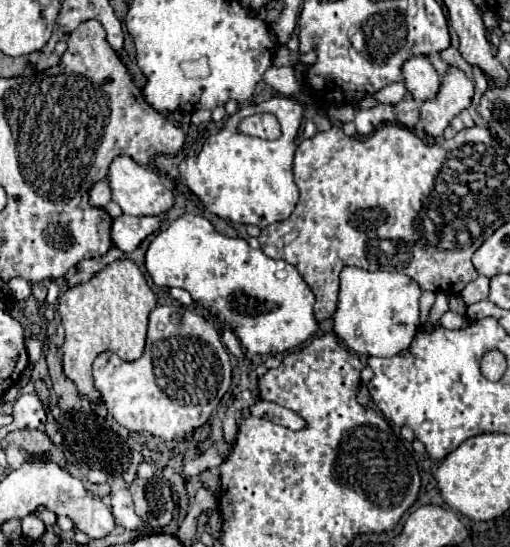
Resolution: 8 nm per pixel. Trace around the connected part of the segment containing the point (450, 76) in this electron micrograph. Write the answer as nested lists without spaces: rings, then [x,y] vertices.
[[[450,66],[442,76],[442,84],[436,98],[426,100],[420,106],[420,122],[424,130],[430,136],[440,136],[450,124],[450,120],[472,104],[472,96],[474,84],[460,68]]]

